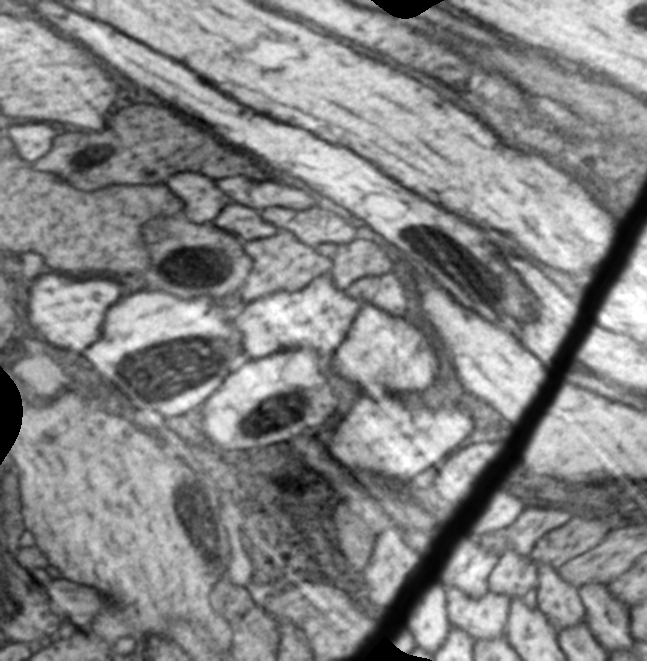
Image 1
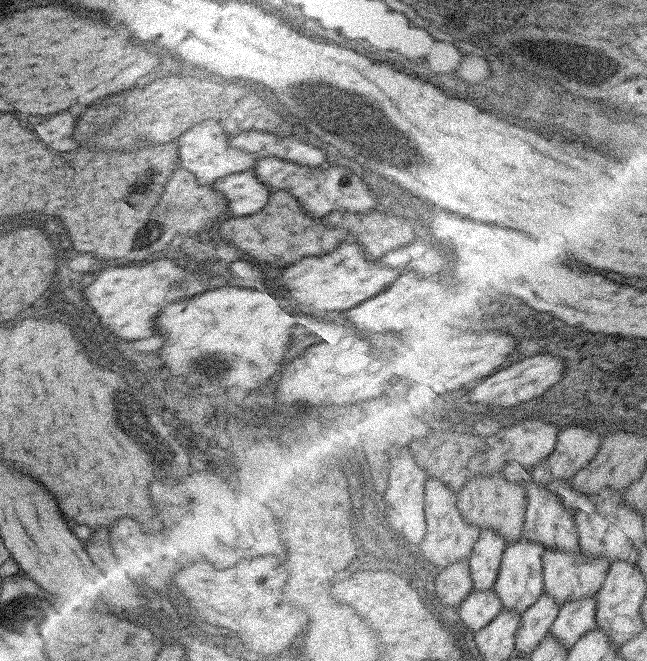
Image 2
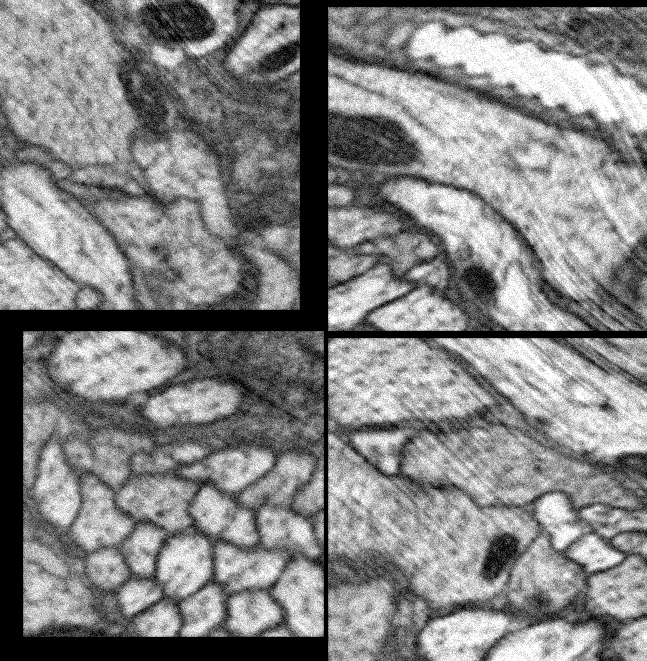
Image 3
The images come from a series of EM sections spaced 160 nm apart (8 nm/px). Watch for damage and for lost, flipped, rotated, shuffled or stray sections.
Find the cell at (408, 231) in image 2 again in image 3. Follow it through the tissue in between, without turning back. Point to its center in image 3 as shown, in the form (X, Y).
(408, 250)

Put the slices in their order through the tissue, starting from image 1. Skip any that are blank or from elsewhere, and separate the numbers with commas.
1, 3, 2

